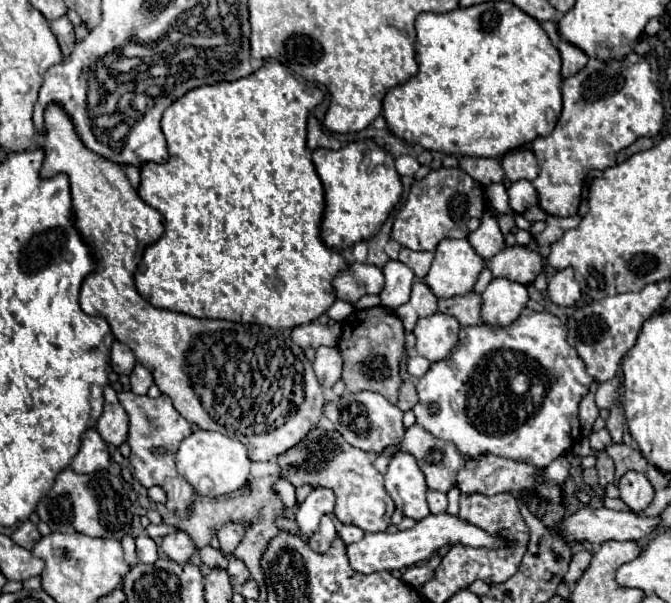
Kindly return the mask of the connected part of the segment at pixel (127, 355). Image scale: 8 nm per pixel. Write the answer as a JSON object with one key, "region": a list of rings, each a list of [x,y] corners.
{"region":[[[115,341],[111,347],[111,367],[119,375],[129,375],[137,363],[135,353],[121,341]]]}

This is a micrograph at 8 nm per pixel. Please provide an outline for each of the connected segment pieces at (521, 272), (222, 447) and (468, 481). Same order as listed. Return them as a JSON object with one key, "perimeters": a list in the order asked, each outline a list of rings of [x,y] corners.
{"perimeters":[[[[519,245],[503,249],[485,263],[493,271],[493,277],[505,277],[509,281],[519,281],[523,285],[533,283],[533,279],[545,271],[545,255]]],[[[193,431],[177,451],[177,471],[193,485],[195,493],[203,497],[223,497],[243,489],[249,479],[249,467],[247,447],[241,441],[215,431]]],[[[487,455],[483,459],[469,459],[465,463],[465,467],[457,475],[457,487],[463,493],[483,493],[483,495],[509,493],[509,491],[521,491],[521,489],[533,491],[535,473],[537,473],[537,469],[527,463],[519,463],[519,461],[497,457],[497,455]]]]}

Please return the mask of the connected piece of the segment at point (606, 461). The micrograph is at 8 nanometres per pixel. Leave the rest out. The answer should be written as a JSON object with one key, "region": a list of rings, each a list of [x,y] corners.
{"region":[[[607,453],[597,455],[597,473],[599,473],[599,485],[605,487],[607,483],[613,483],[613,473],[615,473],[615,463]]]}

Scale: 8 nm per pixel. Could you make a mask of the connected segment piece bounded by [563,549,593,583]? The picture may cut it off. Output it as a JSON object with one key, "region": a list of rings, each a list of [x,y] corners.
{"region":[[[583,549],[583,551],[575,553],[573,559],[571,559],[571,563],[569,563],[569,571],[567,571],[567,575],[563,577],[563,581],[567,581],[567,583],[577,583],[577,581],[581,579],[581,573],[585,573],[585,569],[589,567],[591,557],[593,557],[593,553],[591,553],[589,549]]]}

